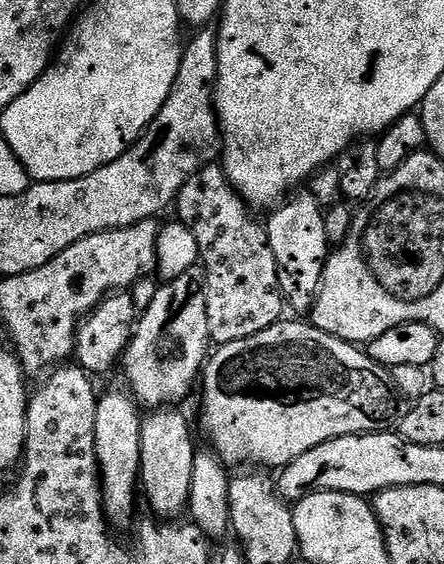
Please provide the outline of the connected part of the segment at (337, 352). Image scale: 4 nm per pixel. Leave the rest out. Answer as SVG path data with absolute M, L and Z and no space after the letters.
M313 322L273 323L256 337L223 343L207 358L200 376L202 431L209 446L227 468L255 463L255 468L281 469L296 457L345 435L368 435L390 431L399 422L400 396L393 374L370 359L361 346L345 343L324 333Z

